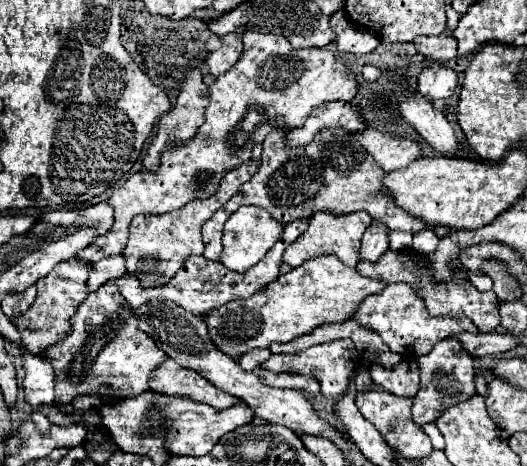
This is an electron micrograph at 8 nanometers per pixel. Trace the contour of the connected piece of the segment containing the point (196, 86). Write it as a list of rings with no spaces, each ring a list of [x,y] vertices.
[[[194,68],[188,78],[184,80],[182,84],[182,90],[176,98],[176,104],[170,112],[166,112],[160,122],[158,122],[158,130],[156,130],[156,136],[148,148],[148,154],[144,156],[144,168],[150,168],[154,170],[156,164],[158,164],[158,156],[160,152],[168,146],[168,144],[182,144],[186,142],[188,138],[192,138],[196,134],[196,130],[204,124],[204,112],[208,108],[208,86],[202,82],[202,74],[198,68]]]

